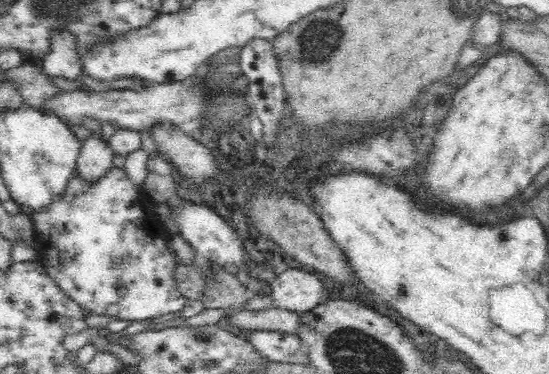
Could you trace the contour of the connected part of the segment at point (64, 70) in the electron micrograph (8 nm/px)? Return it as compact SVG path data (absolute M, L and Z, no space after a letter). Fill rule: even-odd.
M66 27L49 29L47 51L41 55L44 72L51 77L77 81L83 75L79 38Z

